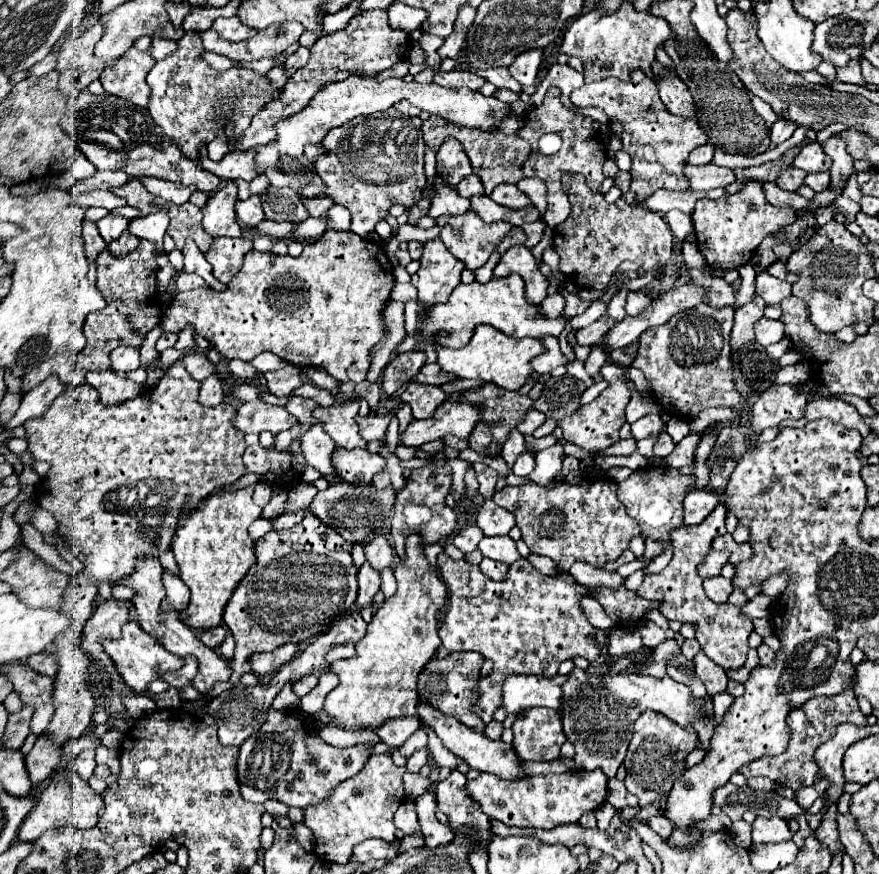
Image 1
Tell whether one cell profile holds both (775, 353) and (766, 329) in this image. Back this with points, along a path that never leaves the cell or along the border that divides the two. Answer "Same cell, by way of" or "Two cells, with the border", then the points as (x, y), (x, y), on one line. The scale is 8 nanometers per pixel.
Two cells, with the border (766, 348), (768, 345), (777, 343), (778, 341), (780, 341), (780, 339), (782, 339), (782, 337), (785, 336)

